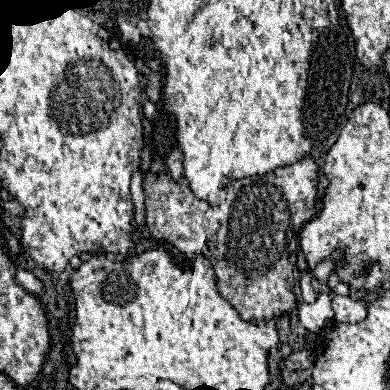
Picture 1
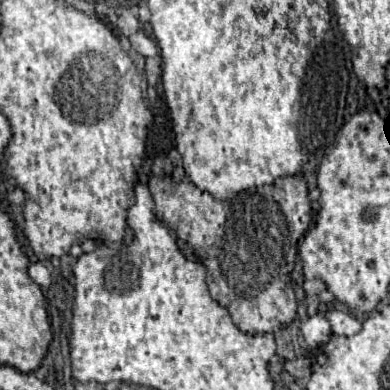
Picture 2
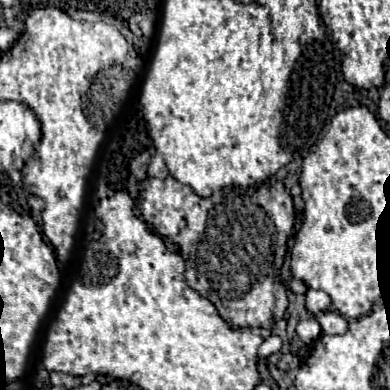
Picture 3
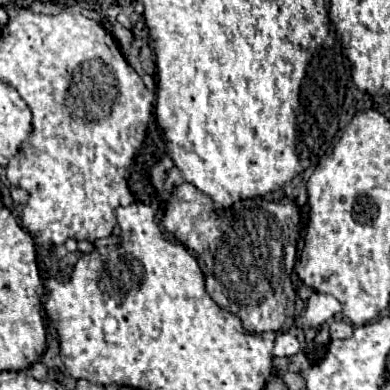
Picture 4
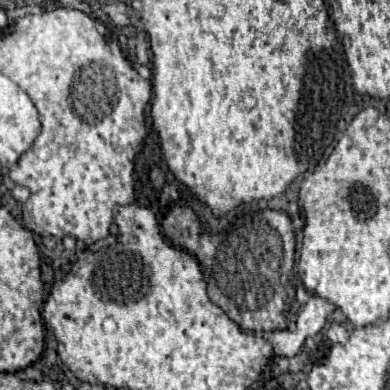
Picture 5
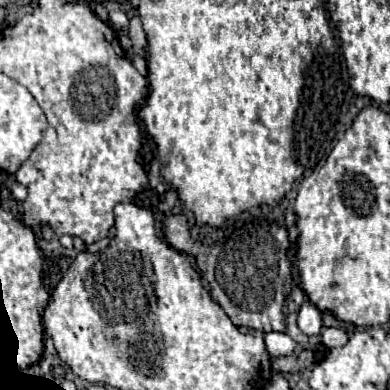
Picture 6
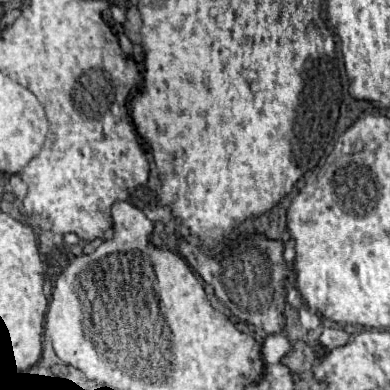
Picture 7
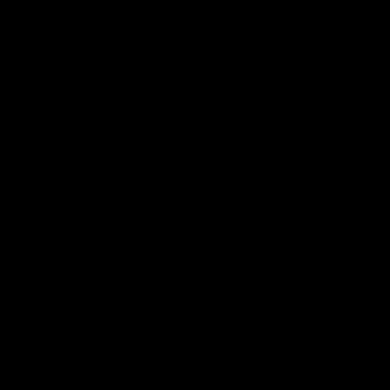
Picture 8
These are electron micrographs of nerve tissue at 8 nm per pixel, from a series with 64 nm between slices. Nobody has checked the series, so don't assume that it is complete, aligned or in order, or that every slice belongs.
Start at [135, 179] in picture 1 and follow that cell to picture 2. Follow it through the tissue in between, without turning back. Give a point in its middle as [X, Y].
[144, 316]

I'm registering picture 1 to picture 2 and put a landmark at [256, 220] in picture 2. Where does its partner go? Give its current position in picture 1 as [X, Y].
[259, 210]

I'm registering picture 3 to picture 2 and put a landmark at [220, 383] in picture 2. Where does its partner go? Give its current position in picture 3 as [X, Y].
[204, 378]

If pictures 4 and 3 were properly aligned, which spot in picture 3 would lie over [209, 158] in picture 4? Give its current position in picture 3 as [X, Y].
[190, 152]

